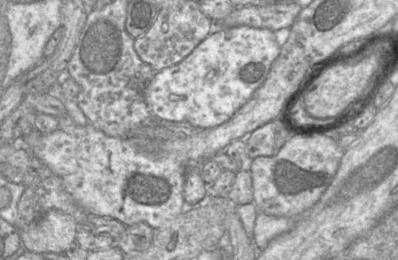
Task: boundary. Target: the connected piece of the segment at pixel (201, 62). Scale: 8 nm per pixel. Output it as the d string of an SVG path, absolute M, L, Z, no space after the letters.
M235 26L209 34L180 63L155 73L144 92L147 107L161 120L217 127L228 121L264 83L280 50L275 32L267 28Z

